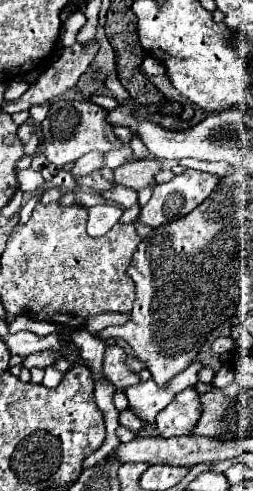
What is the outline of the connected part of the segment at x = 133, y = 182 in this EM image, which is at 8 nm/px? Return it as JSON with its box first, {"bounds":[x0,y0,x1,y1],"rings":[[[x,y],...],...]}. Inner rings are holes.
{"bounds":[115,157,161,191],"rings":[[[153,157],[143,159],[143,161],[131,161],[131,163],[127,161],[125,165],[115,169],[115,183],[125,185],[125,187],[135,189],[135,191],[139,191],[147,185],[153,187],[155,185],[153,177],[159,169],[161,169],[161,163]]]}

